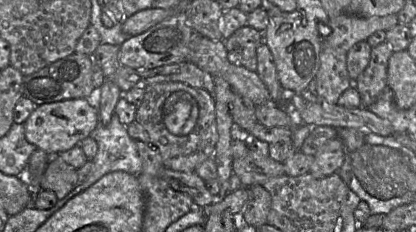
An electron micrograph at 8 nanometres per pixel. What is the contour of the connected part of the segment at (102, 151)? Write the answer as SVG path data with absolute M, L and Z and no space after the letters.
M113 114L108 125L97 127L89 137L97 143L97 153L91 160L92 169L86 180L79 184L80 194L103 176L125 172L137 176L142 171L142 160L134 141L119 118Z

